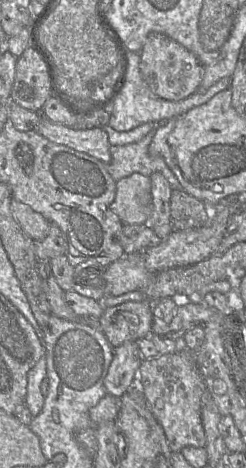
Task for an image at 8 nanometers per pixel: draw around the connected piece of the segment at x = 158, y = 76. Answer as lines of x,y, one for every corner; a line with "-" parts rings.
150,33
140,52
140,71
151,92
166,101
180,101
194,94
203,78
203,67
197,57
168,36

